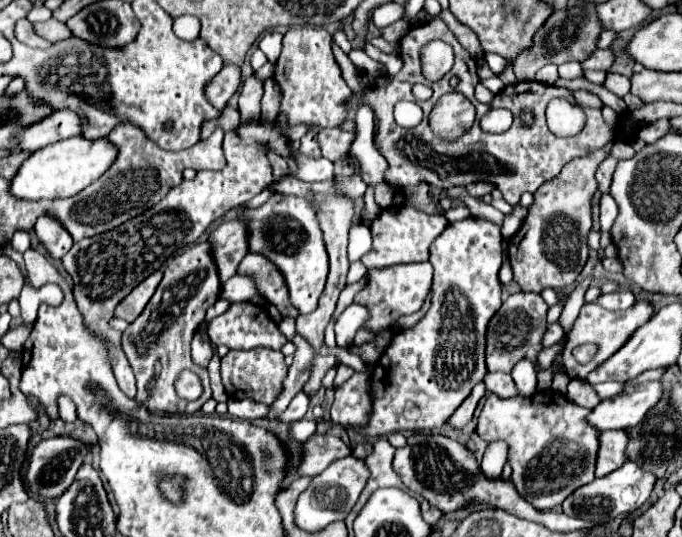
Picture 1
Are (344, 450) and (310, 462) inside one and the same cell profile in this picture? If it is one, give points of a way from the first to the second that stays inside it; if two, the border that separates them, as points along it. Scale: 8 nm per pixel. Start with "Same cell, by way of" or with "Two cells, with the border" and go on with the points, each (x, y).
Same cell, by way of (327, 455)

